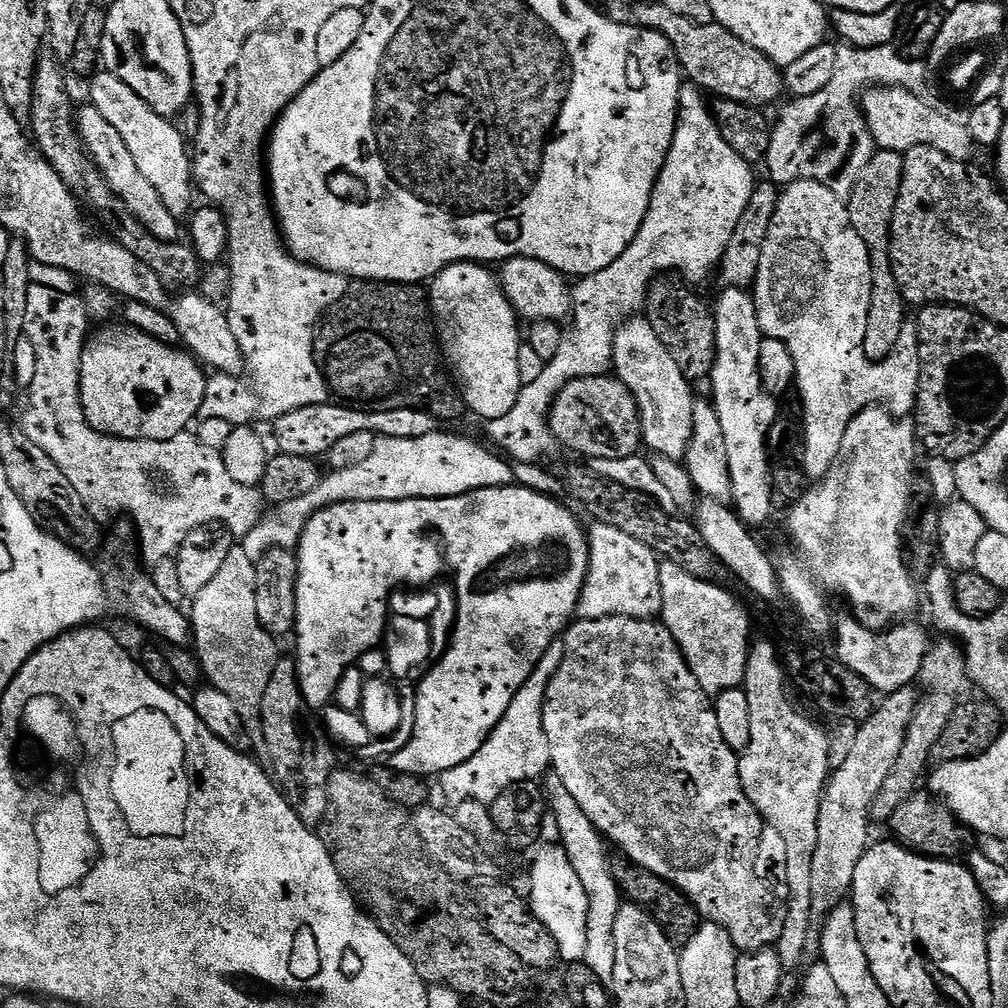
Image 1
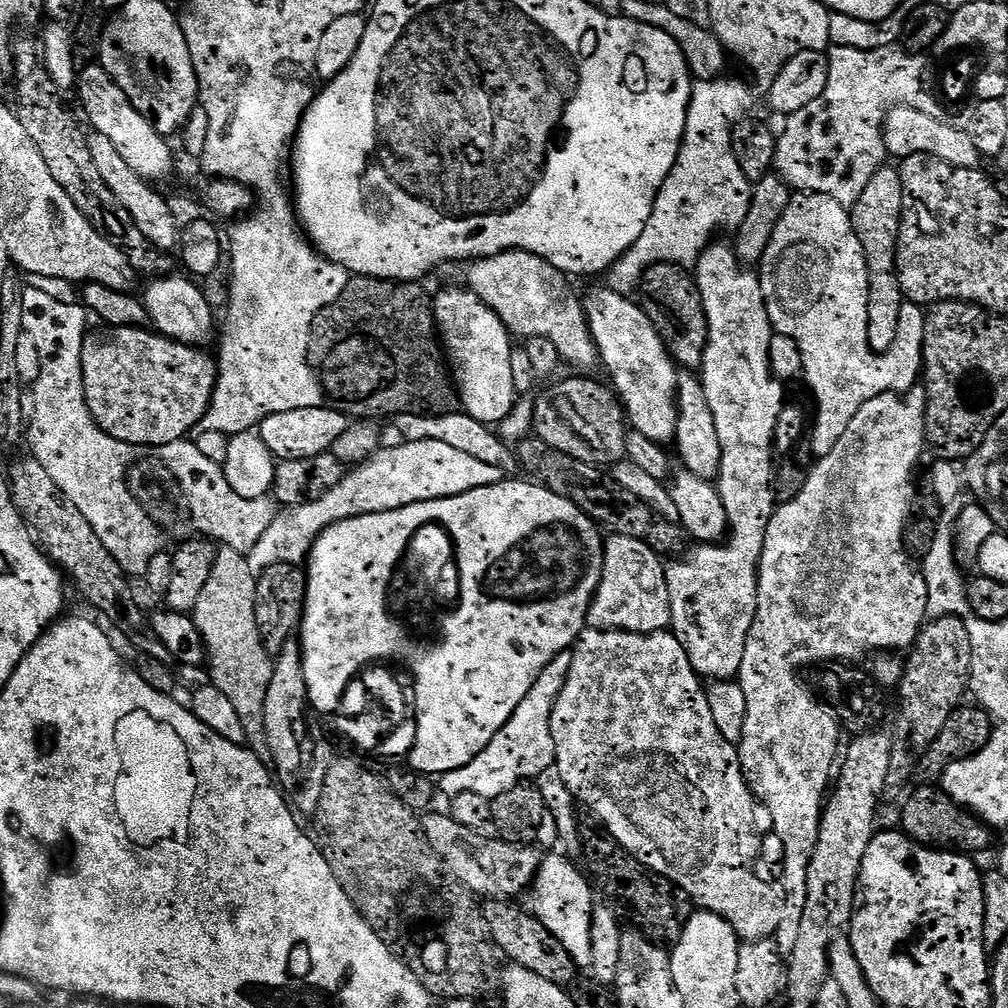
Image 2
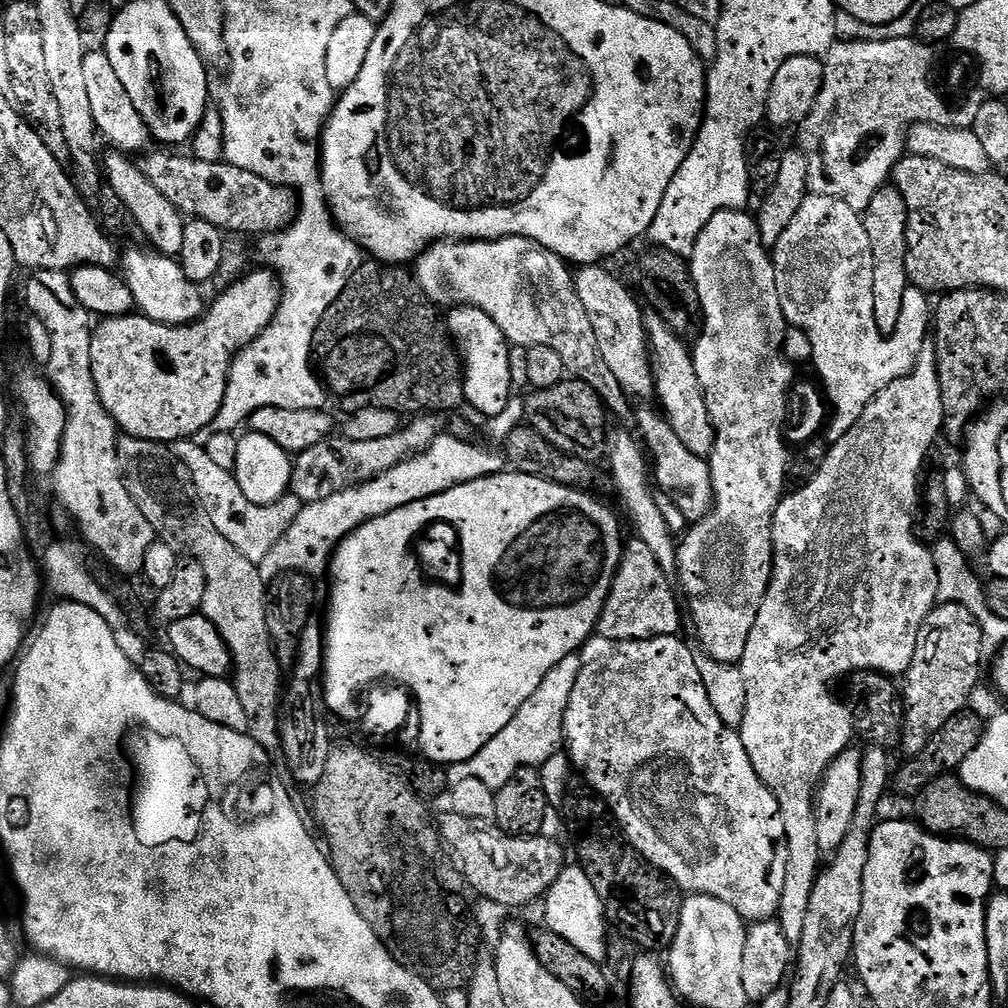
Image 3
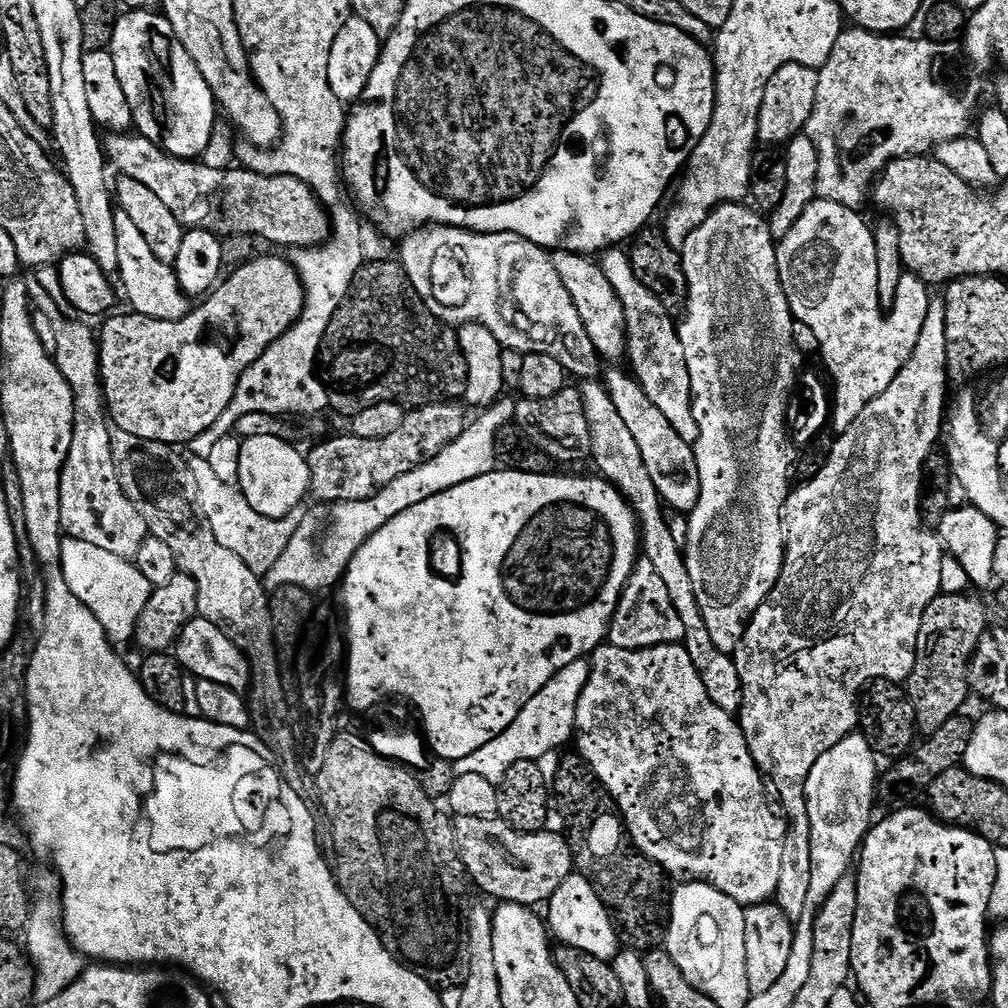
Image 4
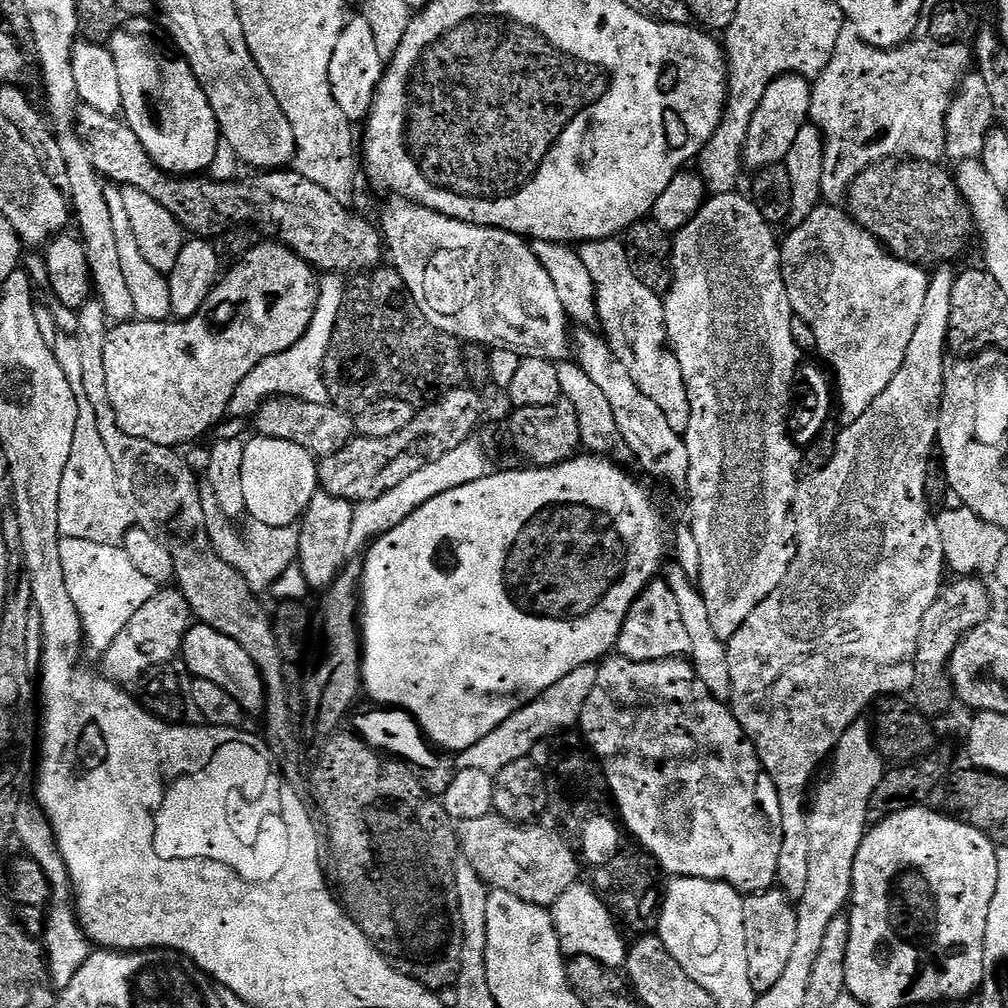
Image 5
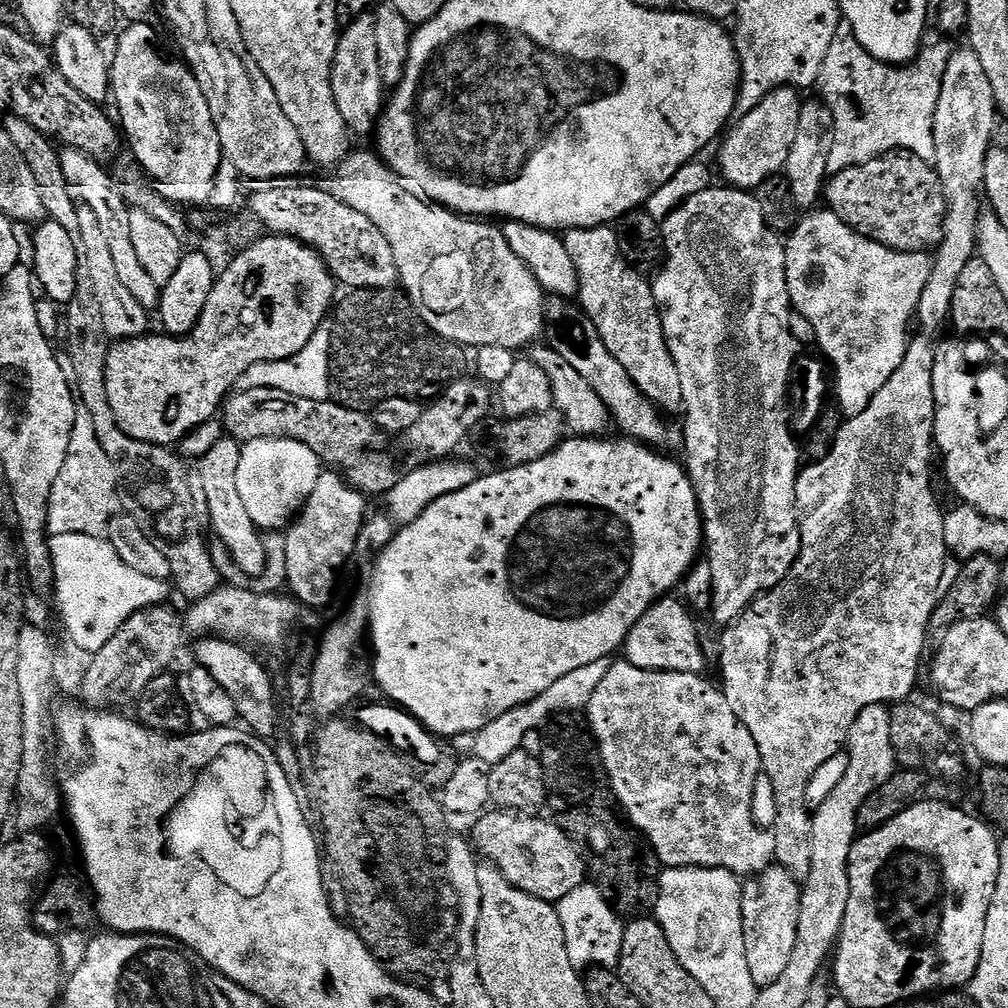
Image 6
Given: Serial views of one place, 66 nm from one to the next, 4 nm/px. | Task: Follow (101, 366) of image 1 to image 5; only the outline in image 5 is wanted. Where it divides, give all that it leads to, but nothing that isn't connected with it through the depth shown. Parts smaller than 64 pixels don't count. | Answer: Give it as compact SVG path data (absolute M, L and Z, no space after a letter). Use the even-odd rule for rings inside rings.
M257 243L245 256L239 257L233 263L236 265L221 275L198 314L190 319L133 318L109 327L104 347L106 391L114 405L118 426L122 426L130 438L142 438L167 448L199 441L199 436L215 429L229 415L231 399L239 383L264 359L290 349L306 334L314 318L320 281L317 274L312 273L313 265L309 261L287 244L275 243Z

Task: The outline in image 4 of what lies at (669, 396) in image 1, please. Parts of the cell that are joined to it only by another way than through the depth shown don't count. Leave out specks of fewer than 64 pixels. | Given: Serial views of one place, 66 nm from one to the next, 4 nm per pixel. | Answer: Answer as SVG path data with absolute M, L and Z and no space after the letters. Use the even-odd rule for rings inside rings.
M578 252L551 253L554 270L558 270L558 278L562 278L562 286L570 290L570 298L574 298L574 306L578 306L578 314L582 318L582 326L586 326L586 334L590 334L590 342L594 342L597 353L605 361L620 362L626 356L626 333L624 331L624 307L614 294L614 288L601 270L595 259Z

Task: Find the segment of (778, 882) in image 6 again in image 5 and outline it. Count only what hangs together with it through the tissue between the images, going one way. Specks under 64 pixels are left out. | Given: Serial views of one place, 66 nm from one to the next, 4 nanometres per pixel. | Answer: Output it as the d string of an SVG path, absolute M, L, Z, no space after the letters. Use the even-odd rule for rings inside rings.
M779 887L767 888L764 892L754 892L744 896L742 922L746 922L746 966L750 969L750 986L754 986L757 994L770 990L775 986L778 978L786 971L790 963L790 953L794 950L794 942L798 939L798 918L796 904L780 891Z

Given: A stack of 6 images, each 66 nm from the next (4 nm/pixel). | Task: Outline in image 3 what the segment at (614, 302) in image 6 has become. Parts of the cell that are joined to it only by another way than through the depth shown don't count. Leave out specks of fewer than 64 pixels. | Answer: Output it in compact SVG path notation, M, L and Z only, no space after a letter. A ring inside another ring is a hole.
M649 311L644 316L644 330L648 334L648 346L652 361L652 381L656 384L655 399L660 399L662 415L668 425L682 438L686 450L707 457L712 450L714 433L712 420L708 417L708 407L704 401L704 391L694 370L689 345L683 344L681 337L670 330L670 326L657 312Z

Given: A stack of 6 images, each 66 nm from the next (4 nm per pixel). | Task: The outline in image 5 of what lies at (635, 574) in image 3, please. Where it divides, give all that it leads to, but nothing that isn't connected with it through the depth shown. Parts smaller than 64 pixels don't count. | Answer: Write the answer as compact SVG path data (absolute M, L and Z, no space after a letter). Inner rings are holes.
M667 579L651 580L630 606L622 630L616 639L615 651L627 660L648 662L650 660L678 660L690 657L690 637L678 611L674 590Z

